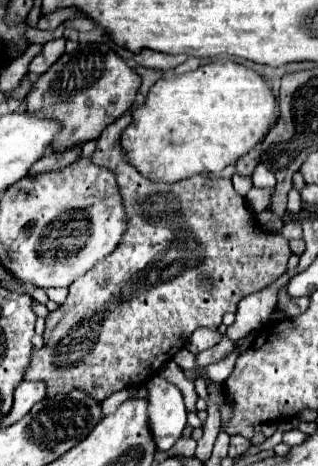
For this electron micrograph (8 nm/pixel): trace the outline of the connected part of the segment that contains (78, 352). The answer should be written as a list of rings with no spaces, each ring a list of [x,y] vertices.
[[[126,163],[126,213],[130,219],[130,227],[126,229],[126,235],[122,237],[122,243],[116,247],[116,251],[112,255],[108,255],[102,263],[98,263],[98,267],[88,271],[84,277],[76,279],[68,287],[70,293],[68,293],[68,299],[64,301],[64,305],[58,311],[50,313],[50,317],[46,319],[44,349],[34,349],[30,371],[26,371],[26,381],[38,381],[38,379],[46,381],[48,395],[66,393],[72,389],[84,389],[84,391],[90,391],[90,395],[94,399],[104,401],[106,397],[110,397],[112,393],[116,393],[124,387],[134,387],[134,385],[144,383],[146,379],[154,377],[154,373],[158,373],[162,369],[162,365],[168,363],[178,349],[182,349],[186,345],[186,339],[198,327],[218,329],[224,313],[228,313],[228,311],[234,313],[238,307],[238,301],[244,295],[250,295],[250,293],[270,287],[280,275],[286,273],[286,263],[290,257],[288,241],[280,239],[280,235],[266,235],[262,231],[262,227],[258,227],[254,215],[250,219],[250,211],[248,211],[244,197],[240,197],[236,193],[236,199],[234,199],[234,187],[232,187],[230,179],[210,179],[206,175],[194,175],[194,177],[178,181],[178,183],[154,183],[154,181],[142,177],[136,167]]]

